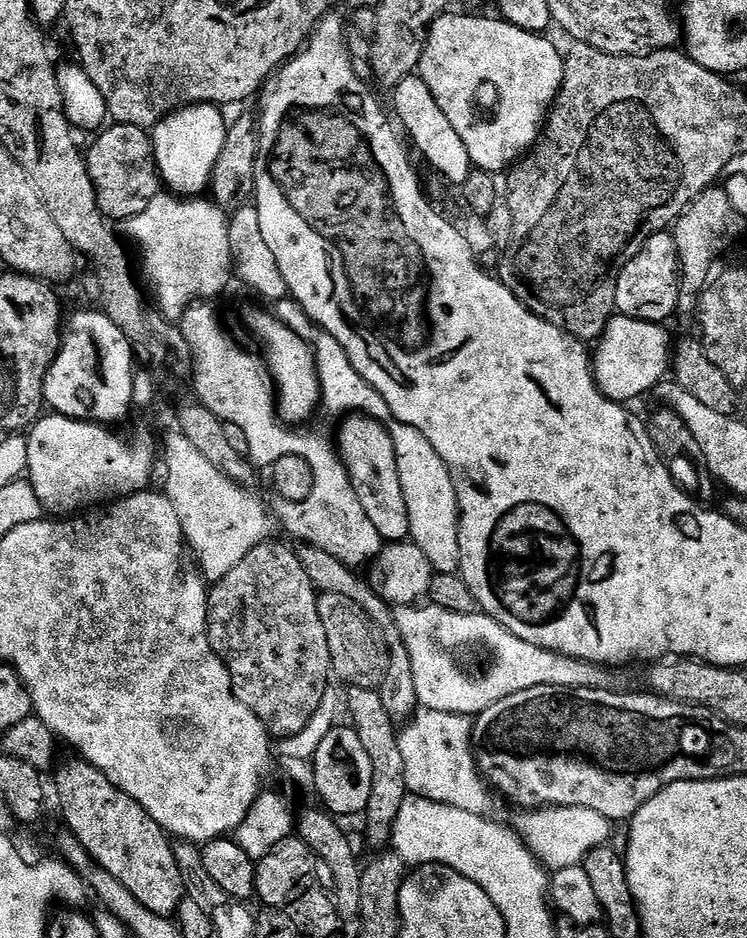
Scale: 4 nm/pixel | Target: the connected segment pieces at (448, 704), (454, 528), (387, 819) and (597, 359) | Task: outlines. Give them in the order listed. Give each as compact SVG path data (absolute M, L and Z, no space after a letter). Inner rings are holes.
M429 603L428 608L422 607L424 606L395 609L396 625L402 634L402 642L406 650L410 650L410 666L414 666L416 703L421 709L429 708L442 714L475 718L494 706L494 702L502 702L502 698L518 690L530 690L534 686L613 690L621 687L619 678L612 673L615 671L534 646L518 638L513 632L508 632L506 626L487 614L454 614L433 603ZM468 642L474 648L485 648L492 652L492 669L485 676L471 676L452 653L466 647Z
M392 420L387 425L392 435L398 458L398 478L402 478L402 494L406 494L406 506L410 514L410 540L421 548L433 562L439 556L460 555L460 505L456 503L456 491L452 475L438 458L434 446L414 426Z
M349 687L348 700L346 696L346 712L352 715L350 727L362 738L362 746L370 754L370 802L366 809L368 816L368 840L376 850L389 847L392 839L392 828L398 818L398 810L402 810L402 802L407 800L410 793L406 786L406 766L402 762L402 746L398 735L397 725L386 714L386 706L382 706L382 698L375 688Z
M613 315L604 327L604 335L600 337L594 348L594 371L596 384L609 400L629 402L644 396L655 389L669 375L670 361L674 355L674 340L668 337L664 324L651 324L645 320L635 320L629 316Z

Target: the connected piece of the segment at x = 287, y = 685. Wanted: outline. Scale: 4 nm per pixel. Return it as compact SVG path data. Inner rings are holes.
M265 542L254 546L254 550L250 550L250 554L246 554L246 558L242 558L238 562L238 566L234 566L234 570L230 570L230 574L226 574L226 578L217 580L211 585L208 593L208 637L214 654L218 654L218 658L230 674L230 682L238 702L242 702L242 706L246 706L250 710L254 710L254 714L258 714L269 737L283 738L306 730L306 722L310 722L310 718L314 718L314 710L318 710L318 706L322 706L322 698L330 690L328 676L330 677L332 672L332 659L330 658L330 642L326 642L326 630L322 627L322 618L318 618L316 587L306 575L306 569L303 568L302 562L298 562L295 551L291 547L288 549L284 544L272 543Z

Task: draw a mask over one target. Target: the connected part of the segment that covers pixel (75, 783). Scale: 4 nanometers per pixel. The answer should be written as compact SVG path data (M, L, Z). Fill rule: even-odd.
M83 758L75 759L55 769L56 800L68 823L67 831L87 850L95 867L118 878L146 910L154 910L159 916L175 917L186 893L168 833L146 814L142 805L130 798L130 794L114 786L106 774Z

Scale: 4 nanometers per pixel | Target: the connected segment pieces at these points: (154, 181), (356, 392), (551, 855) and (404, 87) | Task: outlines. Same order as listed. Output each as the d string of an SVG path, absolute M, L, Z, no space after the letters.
M113 123L97 136L100 137L86 148L86 159L98 206L109 221L127 222L134 214L142 214L142 210L146 210L146 206L150 206L152 199L162 191L151 135L133 124Z
M287 298L275 305L274 315L290 330L299 332L301 338L312 346L312 351L316 354L316 369L320 371L323 411L328 411L332 416L341 415L340 417L345 414L363 414L381 422L387 421L391 417L392 411L390 406L386 406L386 398L382 398L382 394L378 394L378 390L374 390L370 386L370 382L366 382L366 378L362 378L362 374L358 374L358 370L354 370L346 350L342 350L342 346L338 346L338 342L334 342L334 338L330 338L330 334L317 328L315 322L305 314L303 306L297 304L295 300Z
M540 806L535 810L524 810L519 813L514 830L523 838L526 847L549 870L583 864L590 850L603 848L609 843L614 833L613 821L607 820L598 810L586 810L578 806L553 808Z
M413 74L394 89L391 93L392 104L396 107L395 119L400 119L399 127L408 131L408 136L412 139L411 147L424 155L424 160L440 176L445 176L450 183L455 186L464 185L469 175L471 175L474 165L470 154L466 154L466 146L462 146L462 138L458 138L456 125L446 114L442 114L442 106L434 98L430 90L428 81L419 75Z

